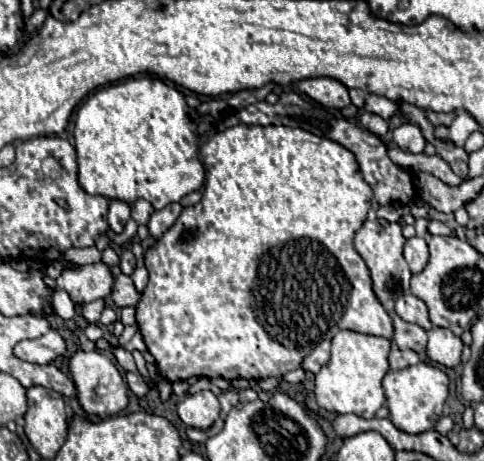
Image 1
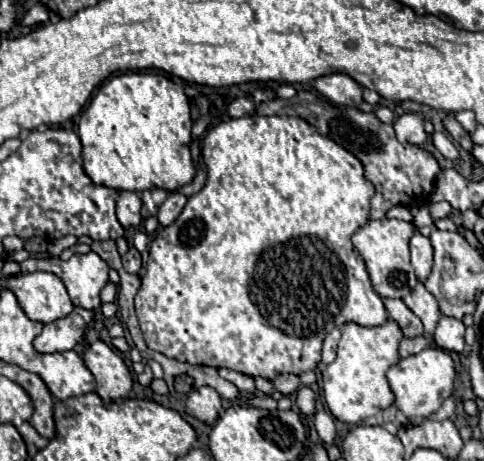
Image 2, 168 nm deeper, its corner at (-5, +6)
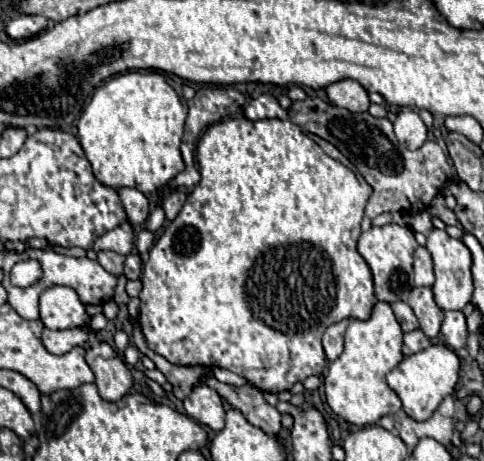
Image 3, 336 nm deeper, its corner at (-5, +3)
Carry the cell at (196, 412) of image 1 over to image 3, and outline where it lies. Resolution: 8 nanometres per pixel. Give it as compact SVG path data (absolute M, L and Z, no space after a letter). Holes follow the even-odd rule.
M208 386L194 388L186 398L184 398L184 410L190 418L196 422L212 428L214 432L224 428L224 406L222 398L216 390Z

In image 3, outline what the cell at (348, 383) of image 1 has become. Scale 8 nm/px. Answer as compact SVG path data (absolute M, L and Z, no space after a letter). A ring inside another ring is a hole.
M376 302L368 320L350 320L346 330L344 352L330 362L328 374L324 378L326 402L350 424L368 426L376 424L386 414L396 414L402 408L398 394L386 384L386 372L402 362L402 328L394 318L388 304Z

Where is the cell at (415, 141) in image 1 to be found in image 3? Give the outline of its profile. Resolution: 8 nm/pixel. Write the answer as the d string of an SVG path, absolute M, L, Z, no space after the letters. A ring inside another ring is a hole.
M402 110L394 122L394 132L396 138L402 146L406 146L408 150L416 150L426 142L426 126L422 122L422 118L418 116L418 112L414 110Z

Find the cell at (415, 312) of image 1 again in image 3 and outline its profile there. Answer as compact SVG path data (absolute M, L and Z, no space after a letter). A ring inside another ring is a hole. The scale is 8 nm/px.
M412 288L408 304L410 304L410 308L414 310L414 314L420 322L420 330L428 338L436 338L440 334L444 310L434 302L432 290L430 288Z

